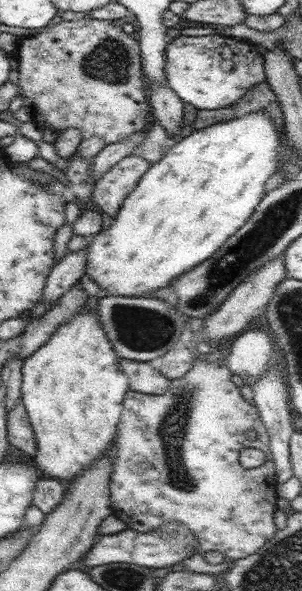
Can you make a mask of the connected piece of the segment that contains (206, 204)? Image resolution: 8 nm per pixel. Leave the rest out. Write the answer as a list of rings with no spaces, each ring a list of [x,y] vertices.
[[[253,111],[240,117],[235,117],[224,123],[215,123],[202,130],[187,130],[180,138],[174,140],[168,153],[165,153],[158,162],[151,164],[151,167],[141,176],[137,187],[124,199],[119,213],[115,215],[111,226],[107,230],[99,231],[94,237],[90,238],[88,247],[88,261],[85,265],[85,275],[94,280],[104,295],[123,295],[123,296],[143,296],[144,293],[151,293],[163,287],[169,287],[171,280],[177,276],[195,268],[197,264],[205,262],[211,255],[219,252],[226,242],[245,222],[253,215],[255,208],[260,204],[263,196],[266,195],[266,183],[269,177],[277,169],[277,153],[279,153],[279,130],[273,122],[271,115],[266,111]]]

